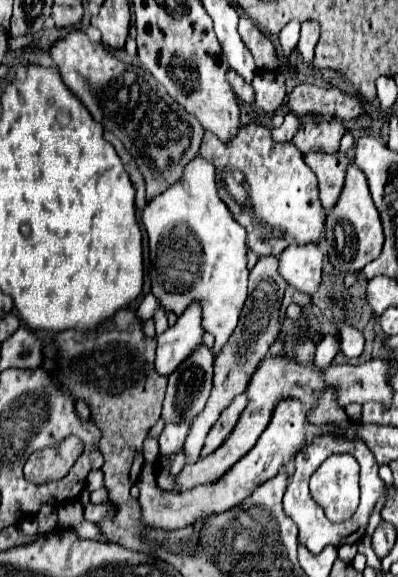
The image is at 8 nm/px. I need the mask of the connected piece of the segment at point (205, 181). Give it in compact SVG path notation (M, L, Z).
M201 155L191 159L183 171L183 177L169 185L163 193L153 197L149 205L143 211L143 227L149 237L149 255L151 255L151 293L159 297L161 307L165 311L175 311L181 315L181 311L193 301L201 299L205 307L205 331L215 335L213 355L217 355L229 335L233 333L233 327L237 327L243 303L247 299L247 245L245 245L245 229L231 217L231 211L221 201L217 193L217 181L215 181L215 165L205 161Z

